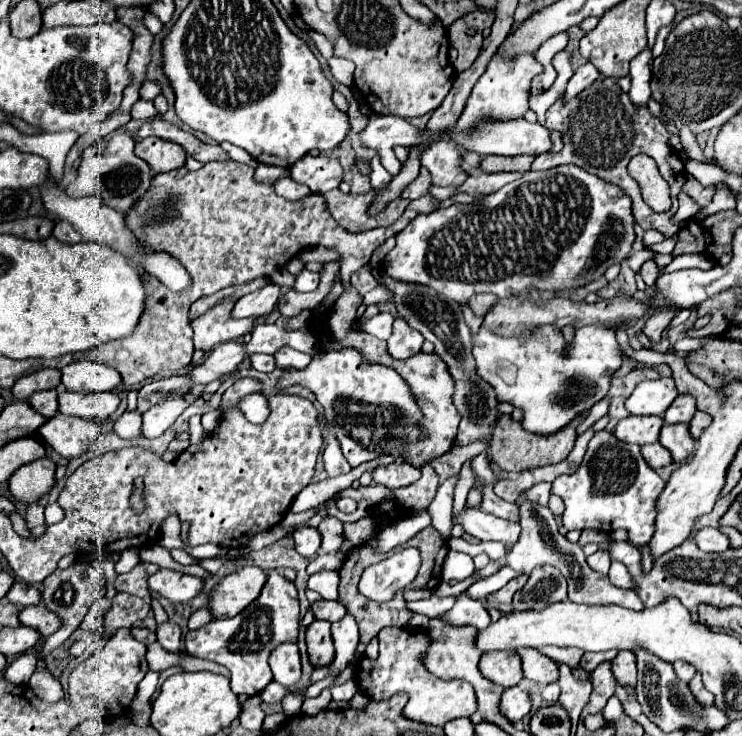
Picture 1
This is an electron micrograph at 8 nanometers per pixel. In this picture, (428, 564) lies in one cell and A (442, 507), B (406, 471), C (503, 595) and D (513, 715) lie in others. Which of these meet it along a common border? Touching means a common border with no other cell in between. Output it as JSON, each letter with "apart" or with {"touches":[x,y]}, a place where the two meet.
{"A":{"touches":[438,533]},"B":"apart","C":"apart","D":"apart"}

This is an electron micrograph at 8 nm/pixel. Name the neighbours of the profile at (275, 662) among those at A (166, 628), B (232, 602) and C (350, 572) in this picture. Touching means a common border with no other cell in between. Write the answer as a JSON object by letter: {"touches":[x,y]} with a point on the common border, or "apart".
{"A":"apart","B":"apart","C":"apart"}

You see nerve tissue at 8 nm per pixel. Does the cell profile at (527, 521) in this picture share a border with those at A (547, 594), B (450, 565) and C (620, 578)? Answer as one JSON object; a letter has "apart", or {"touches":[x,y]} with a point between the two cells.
{"A":{"touches":[552,565]},"B":{"touches":[462,552]},"C":{"touches":[617,585]}}

